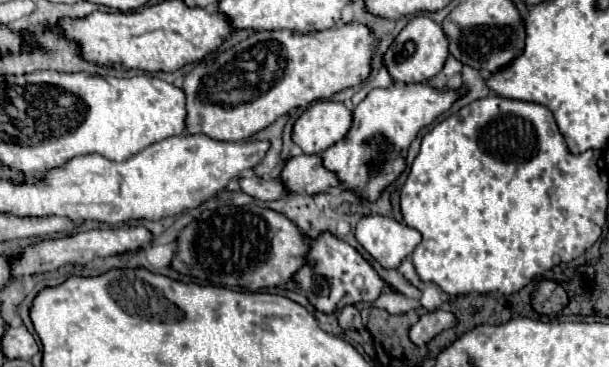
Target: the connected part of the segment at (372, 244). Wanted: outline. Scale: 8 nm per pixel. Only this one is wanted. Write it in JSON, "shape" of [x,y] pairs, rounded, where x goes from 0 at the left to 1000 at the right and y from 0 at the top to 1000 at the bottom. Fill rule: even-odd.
{"shape":[[[604,586],[588,602],[585,651],[631,733],[650,733],[683,678],[693,640],[644,591]]]}

